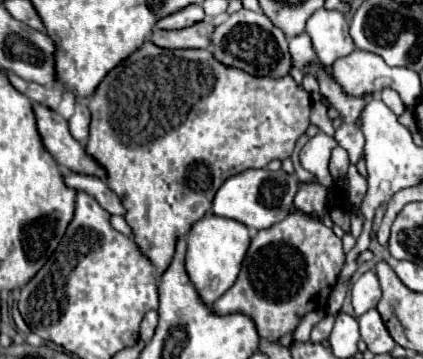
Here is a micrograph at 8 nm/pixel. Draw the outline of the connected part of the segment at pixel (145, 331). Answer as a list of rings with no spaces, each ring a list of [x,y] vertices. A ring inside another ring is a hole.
[[[152,310],[144,316],[142,324],[140,324],[140,340],[148,342],[152,336],[154,336],[154,330],[156,330],[156,324],[158,324],[158,314]]]

